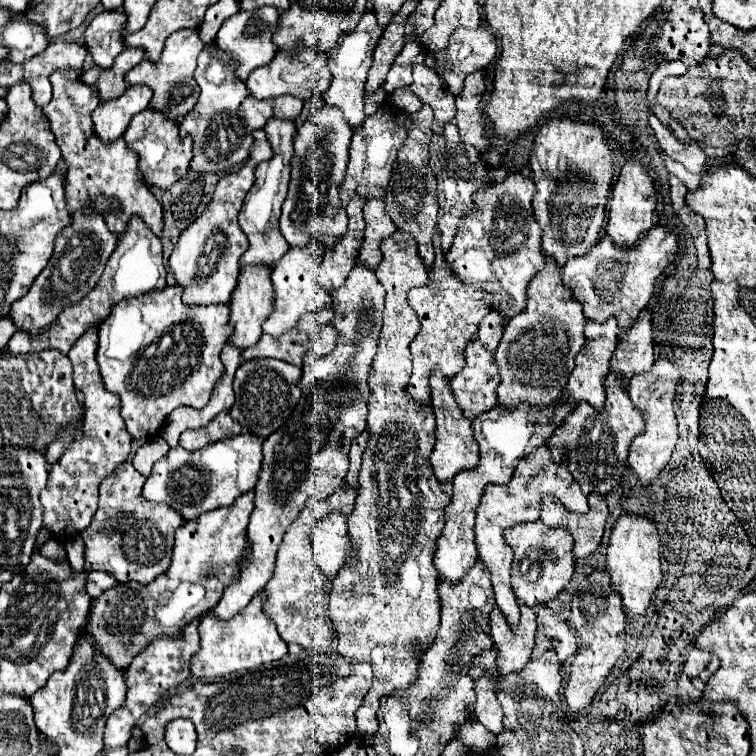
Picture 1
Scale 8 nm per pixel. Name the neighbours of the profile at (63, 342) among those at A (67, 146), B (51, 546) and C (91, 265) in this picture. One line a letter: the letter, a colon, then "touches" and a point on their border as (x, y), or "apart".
A: touches (145, 224)
B: apart
C: touches (76, 301)

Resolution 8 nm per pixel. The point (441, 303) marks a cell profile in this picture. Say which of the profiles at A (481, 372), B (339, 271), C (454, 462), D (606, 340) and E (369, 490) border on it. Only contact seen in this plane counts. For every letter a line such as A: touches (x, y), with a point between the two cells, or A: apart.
A: touches (463, 356)
B: apart
C: touches (429, 381)
D: apart
E: touches (413, 339)

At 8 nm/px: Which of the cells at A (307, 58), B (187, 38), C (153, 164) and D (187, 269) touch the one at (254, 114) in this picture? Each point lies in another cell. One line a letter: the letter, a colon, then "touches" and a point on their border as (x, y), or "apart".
A: touches (271, 97)
B: touches (197, 85)
C: touches (192, 142)
D: touches (252, 143)

